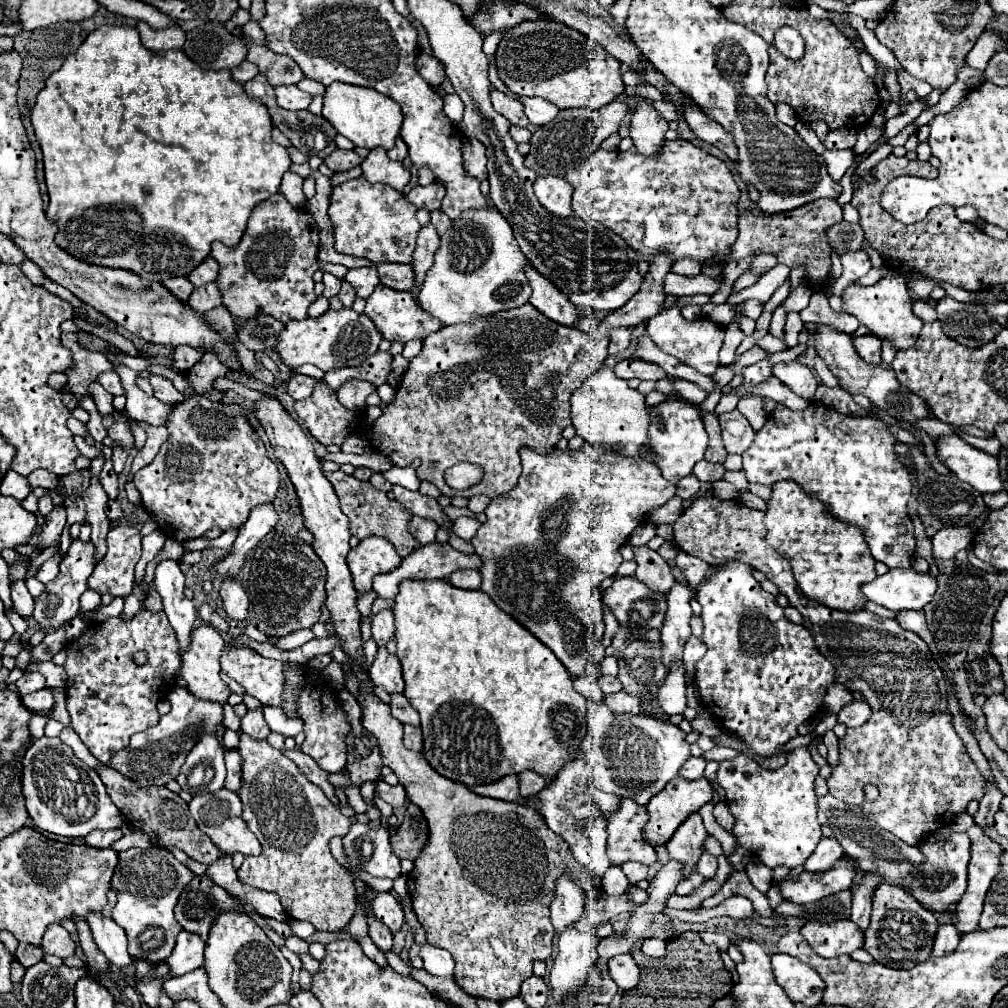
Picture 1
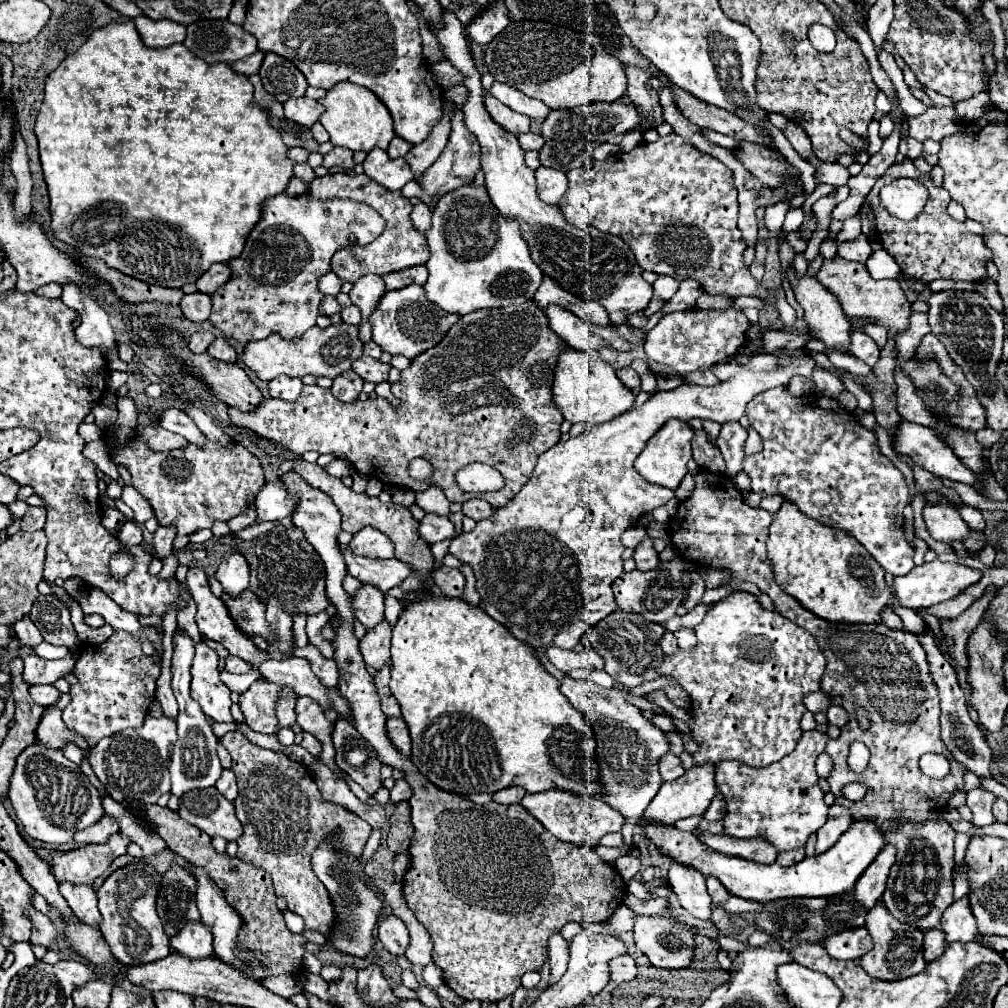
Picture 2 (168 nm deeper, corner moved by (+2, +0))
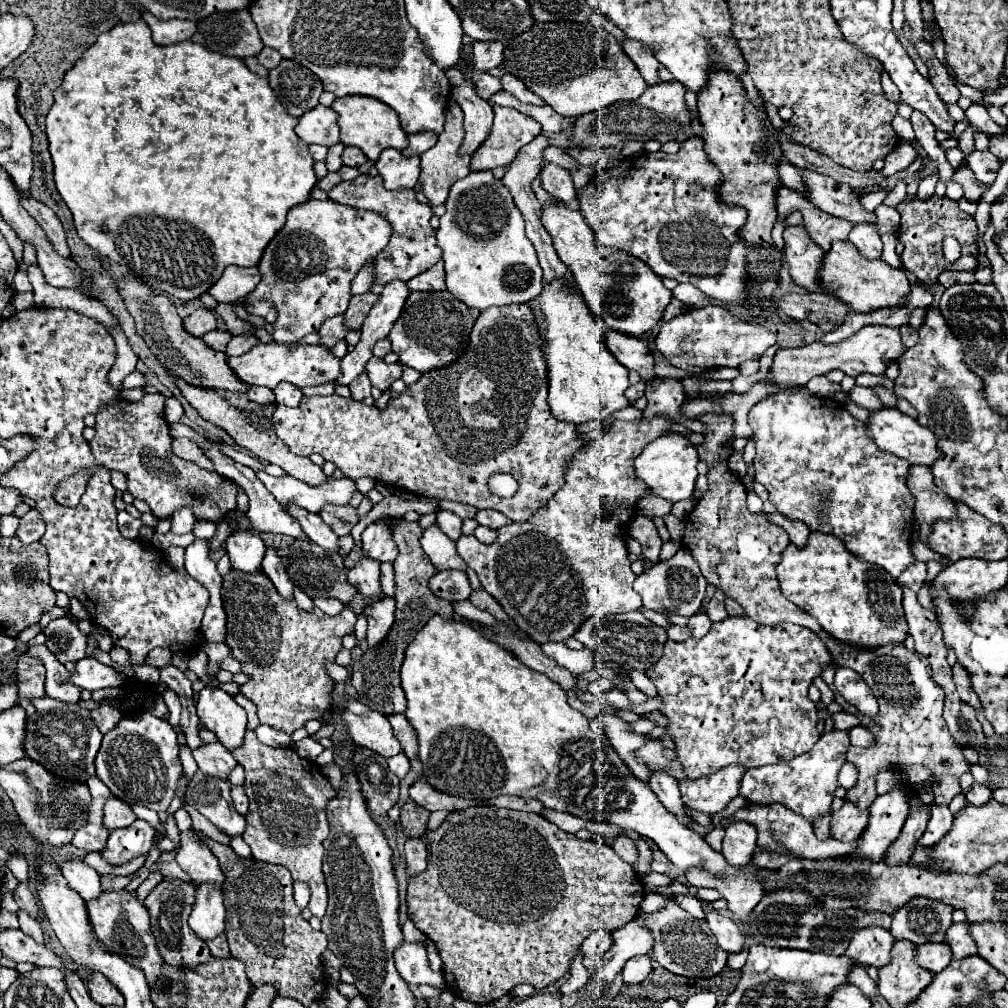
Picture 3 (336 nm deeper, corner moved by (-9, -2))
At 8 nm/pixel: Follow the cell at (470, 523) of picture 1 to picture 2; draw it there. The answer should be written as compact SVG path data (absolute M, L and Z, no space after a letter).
M425 514L425 518L419 522L419 532L427 544L435 544L439 540L451 538L455 534L455 526L447 516Z

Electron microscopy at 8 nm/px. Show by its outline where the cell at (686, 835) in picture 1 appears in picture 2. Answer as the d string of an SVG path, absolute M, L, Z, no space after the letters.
M671 864L669 870L669 886L677 894L677 902L699 920L709 920L711 900L705 888L705 876L693 868L685 868L681 864Z

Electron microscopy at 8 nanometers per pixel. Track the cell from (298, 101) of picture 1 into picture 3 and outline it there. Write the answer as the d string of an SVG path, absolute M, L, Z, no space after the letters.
M316 106L314 110L308 110L304 116L300 116L296 134L308 144L332 146L340 140L336 120L338 120L338 114L332 108Z

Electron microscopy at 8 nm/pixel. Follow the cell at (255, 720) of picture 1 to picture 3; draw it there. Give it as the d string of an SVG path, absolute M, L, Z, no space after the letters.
M230 570L230 574L222 580L222 598L228 614L228 646L232 648L232 656L242 662L244 672L252 676L252 680L246 682L240 692L258 706L260 724L268 724L274 730L292 734L296 728L302 728L306 720L318 718L322 712L326 712L332 704L334 682L326 674L324 662L336 658L338 650L342 648L342 638L354 630L356 614L348 608L334 618L324 614L320 608L304 612L294 602L284 602L270 578L262 572L236 574L236 570Z

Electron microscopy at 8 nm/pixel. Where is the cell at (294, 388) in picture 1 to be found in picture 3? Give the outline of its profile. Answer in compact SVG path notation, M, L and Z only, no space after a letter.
M280 382L274 388L274 394L276 394L276 404L296 408L302 402L302 390L298 386L292 386L290 382Z

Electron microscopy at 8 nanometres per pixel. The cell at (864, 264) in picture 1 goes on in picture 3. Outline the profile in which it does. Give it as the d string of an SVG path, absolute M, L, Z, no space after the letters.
M856 224L850 232L850 244L868 260L876 260L882 254L882 240L874 224Z

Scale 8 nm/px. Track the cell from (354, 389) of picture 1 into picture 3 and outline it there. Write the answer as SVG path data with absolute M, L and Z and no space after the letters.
M362 372L358 378L354 378L354 382L350 384L350 392L352 392L352 398L362 402L364 398L370 396L370 390L372 390L372 384L370 384L370 378L366 372Z

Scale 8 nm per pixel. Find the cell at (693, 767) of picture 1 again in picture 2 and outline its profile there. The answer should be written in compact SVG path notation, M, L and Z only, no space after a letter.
M669 752L663 754L657 760L657 764L659 764L659 772L661 772L661 778L663 780L675 780L675 778L679 778L679 776L685 774L685 768L681 766L679 758L673 756L673 754L669 754Z

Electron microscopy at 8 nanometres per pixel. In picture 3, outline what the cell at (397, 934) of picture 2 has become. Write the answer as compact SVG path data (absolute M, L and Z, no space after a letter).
M404 940L396 950L394 950L394 960L400 976L408 984L430 984L440 990L446 988L442 972L432 972L428 966L428 956L426 956L426 946L422 942L408 942Z

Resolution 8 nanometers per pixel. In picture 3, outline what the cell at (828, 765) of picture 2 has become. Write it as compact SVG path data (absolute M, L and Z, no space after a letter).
M846 762L838 772L838 782L842 788L852 788L852 784L856 784L856 778L858 778L858 770L850 762Z

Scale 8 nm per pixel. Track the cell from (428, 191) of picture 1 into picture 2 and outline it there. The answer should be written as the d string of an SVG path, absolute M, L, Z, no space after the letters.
M457 106L457 108L455 108L455 116L453 116L453 120L451 120L449 142L447 142L445 150L441 152L439 160L423 172L421 188L423 188L429 196L443 196L445 192L451 192L453 188L459 188L459 186L471 182L471 180L475 178L475 172L481 168L479 158L481 158L481 150L479 150L477 138L465 128L463 112L461 112L461 108Z

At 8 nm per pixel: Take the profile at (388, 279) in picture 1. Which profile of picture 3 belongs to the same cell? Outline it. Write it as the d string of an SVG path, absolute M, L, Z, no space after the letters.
M440 260L436 266L432 266L430 270L414 276L412 280L406 282L406 286L410 290L446 290L444 286L444 262Z

